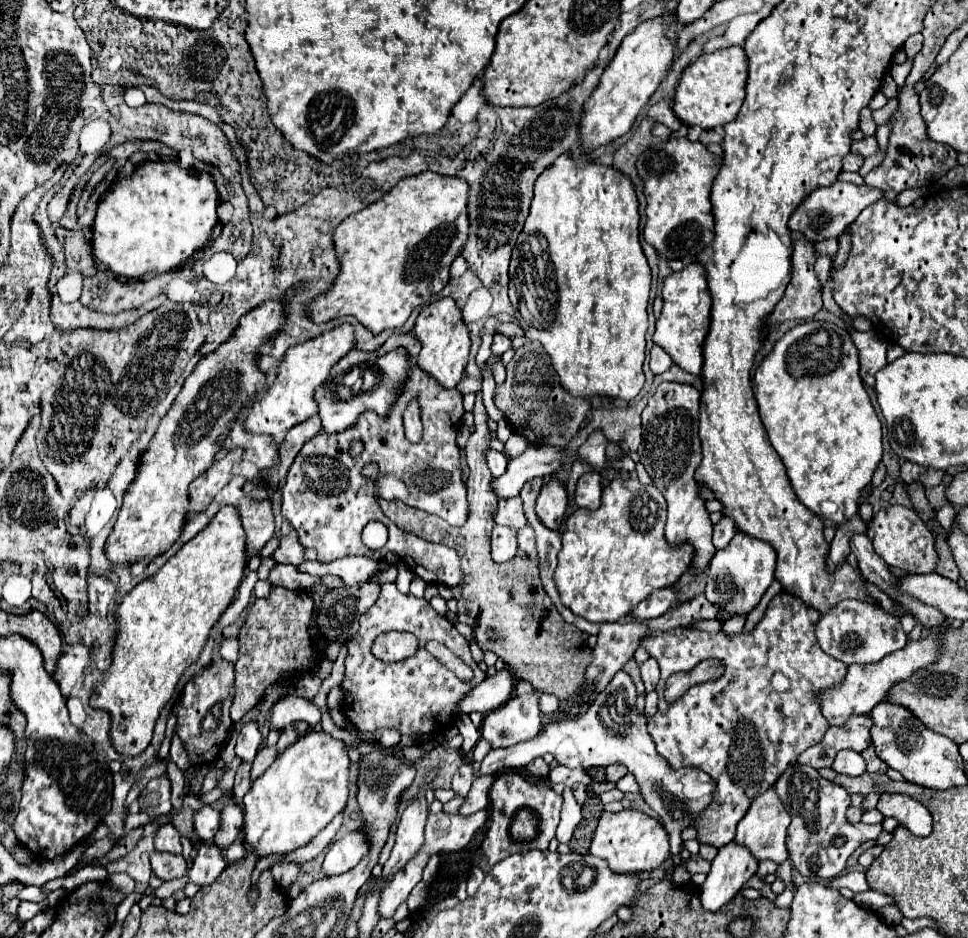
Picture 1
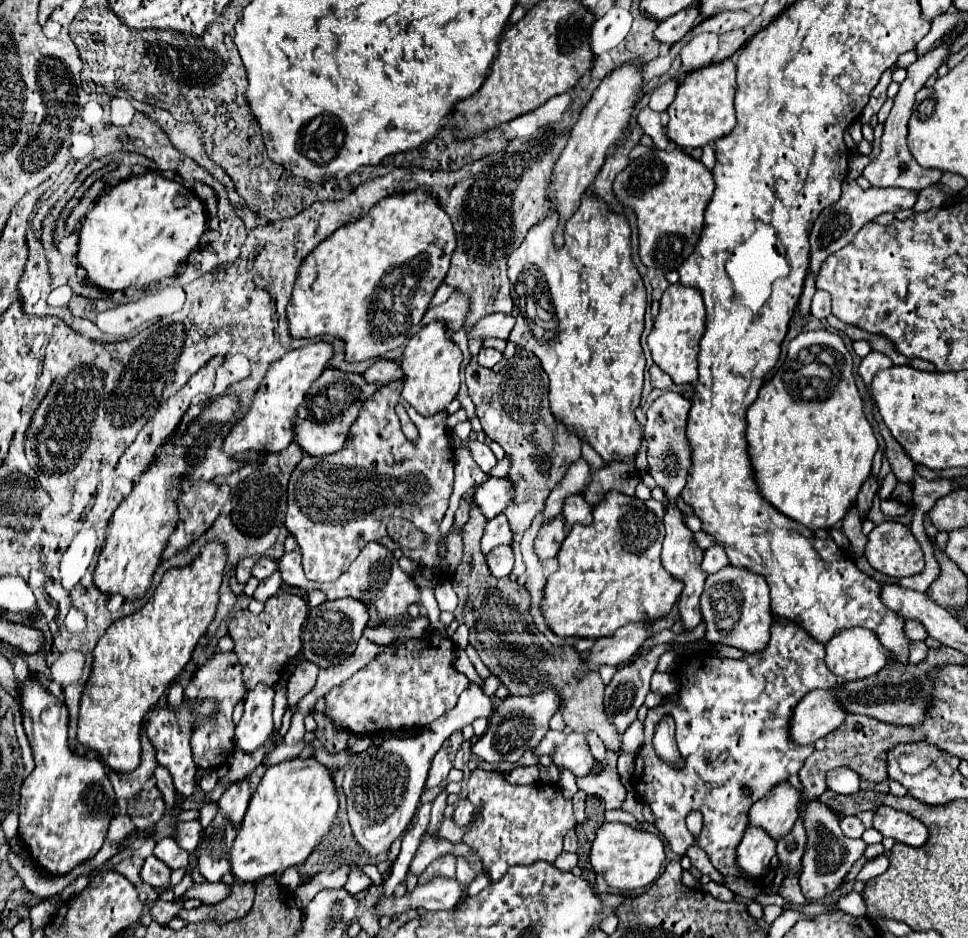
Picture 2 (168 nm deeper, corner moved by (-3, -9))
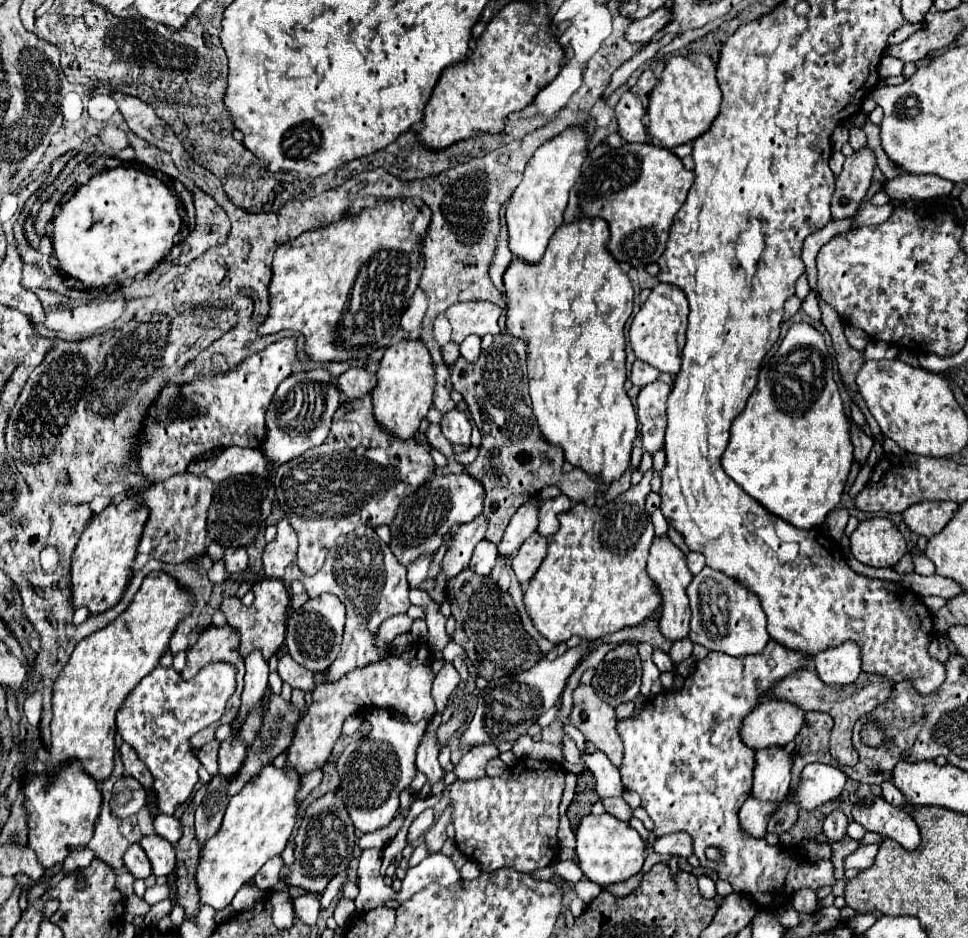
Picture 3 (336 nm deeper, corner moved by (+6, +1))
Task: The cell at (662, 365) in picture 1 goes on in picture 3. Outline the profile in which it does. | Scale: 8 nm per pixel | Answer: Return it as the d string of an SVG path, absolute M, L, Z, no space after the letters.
M636 360L634 364L632 364L632 376L630 376L630 380L632 380L632 384L636 384L636 386L646 386L646 384L652 384L652 382L656 382L658 380L658 370L656 368L652 368L650 364L646 364L646 362L642 362L642 360Z

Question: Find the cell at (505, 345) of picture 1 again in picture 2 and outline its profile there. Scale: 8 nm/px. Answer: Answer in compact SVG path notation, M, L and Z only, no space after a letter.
M481 348L479 356L477 356L477 364L485 366L485 368L493 368L501 360L501 356L503 354L499 350L495 350L495 348Z

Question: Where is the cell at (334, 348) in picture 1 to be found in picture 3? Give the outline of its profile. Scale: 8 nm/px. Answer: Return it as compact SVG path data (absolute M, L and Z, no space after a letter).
M284 338L248 356L228 374L196 378L180 388L168 386L150 408L144 444L140 446L140 466L134 466L134 470L142 472L150 482L164 482L174 474L184 474L194 458L200 458L212 448L260 448L266 438L266 410L276 388L292 374L296 360L296 338Z

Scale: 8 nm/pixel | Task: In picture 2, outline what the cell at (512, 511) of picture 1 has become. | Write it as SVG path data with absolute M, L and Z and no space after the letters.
M499 514L487 522L483 538L481 538L483 554L489 554L489 550L499 544L511 544L511 542L513 542L513 534L511 534L511 528L507 524L505 514Z

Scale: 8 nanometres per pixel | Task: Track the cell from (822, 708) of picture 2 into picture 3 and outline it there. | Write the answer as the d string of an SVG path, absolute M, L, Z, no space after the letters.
M782 698L762 700L742 722L742 742L754 748L786 746L806 720L806 710Z

